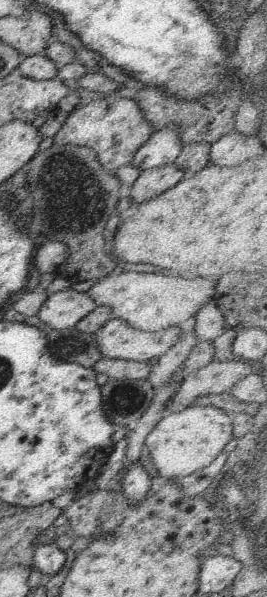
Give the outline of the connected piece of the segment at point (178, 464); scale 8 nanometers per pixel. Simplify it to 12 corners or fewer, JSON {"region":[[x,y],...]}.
{"region":[[190,405],[144,442],[159,476],[208,466],[233,438],[233,414]]}

